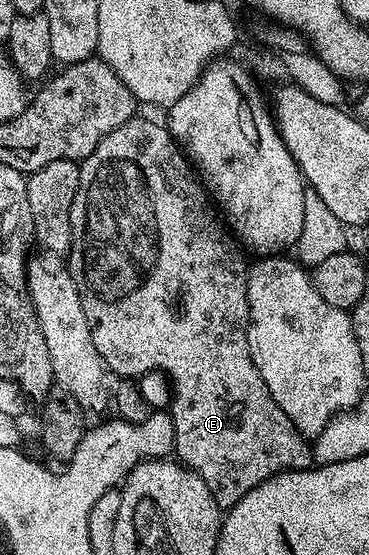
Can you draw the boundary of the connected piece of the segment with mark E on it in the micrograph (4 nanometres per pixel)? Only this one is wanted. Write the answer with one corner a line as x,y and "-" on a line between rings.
142,116
131,118
125,124
121,124
121,128
109,132
109,136
105,136
105,140
101,140
101,144
93,148
91,155
82,159
79,168
79,187
71,209
69,269
79,289
81,308
85,312
85,320
93,336
93,348
97,348
99,359
110,373
112,370
116,374
114,376
116,379
139,380
142,374
147,374
150,370
160,370
161,373
167,374
168,380
171,381
169,413
175,433
174,457
187,469
201,476
201,480
205,480
209,492
221,508
237,505
250,490
257,488
274,474
282,474
284,470
310,470
313,466
312,443
303,437
303,433
295,427
293,420
289,420
289,416
281,412
277,400
273,400
269,388
265,388
265,380
261,380
261,372
257,372
251,359
247,339
249,262
243,257
245,254
240,243
232,237
228,227
221,221
208,191
193,173
192,163
185,157
179,143
171,137
166,125
159,123
158,126
157,123
150,122

